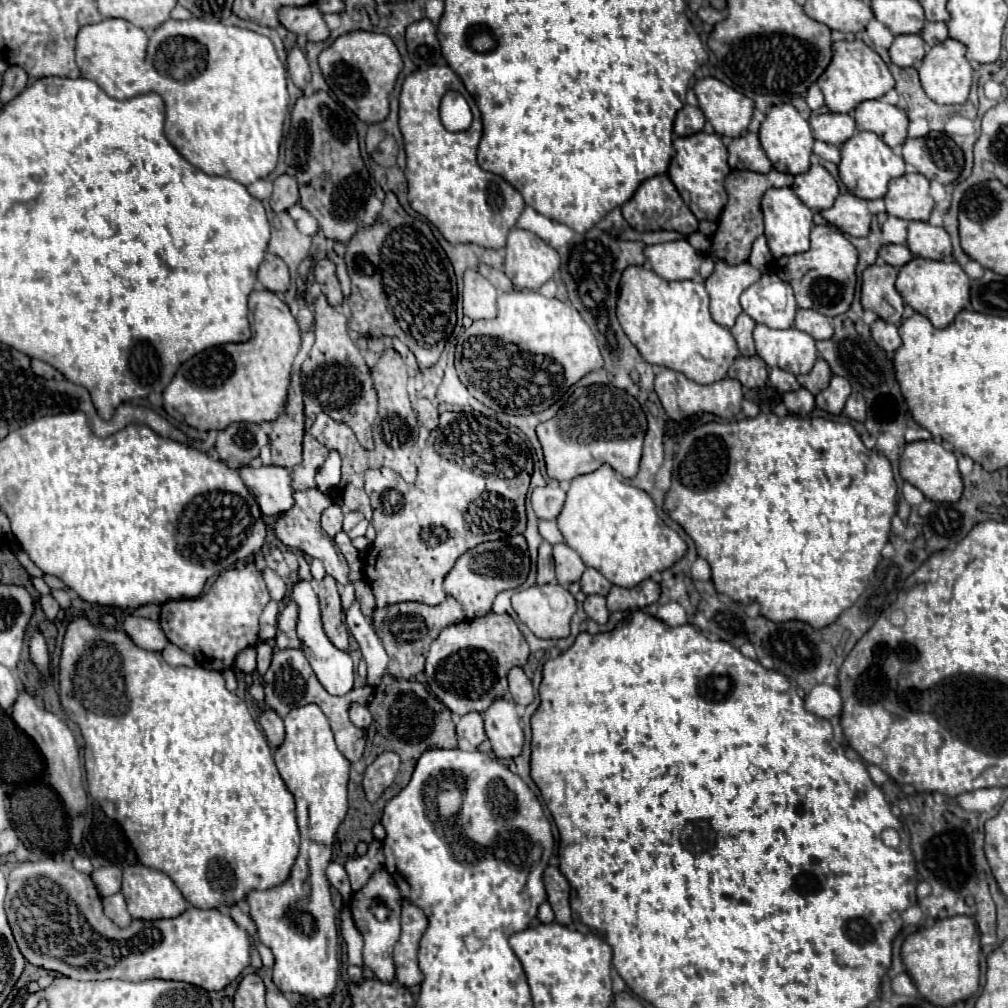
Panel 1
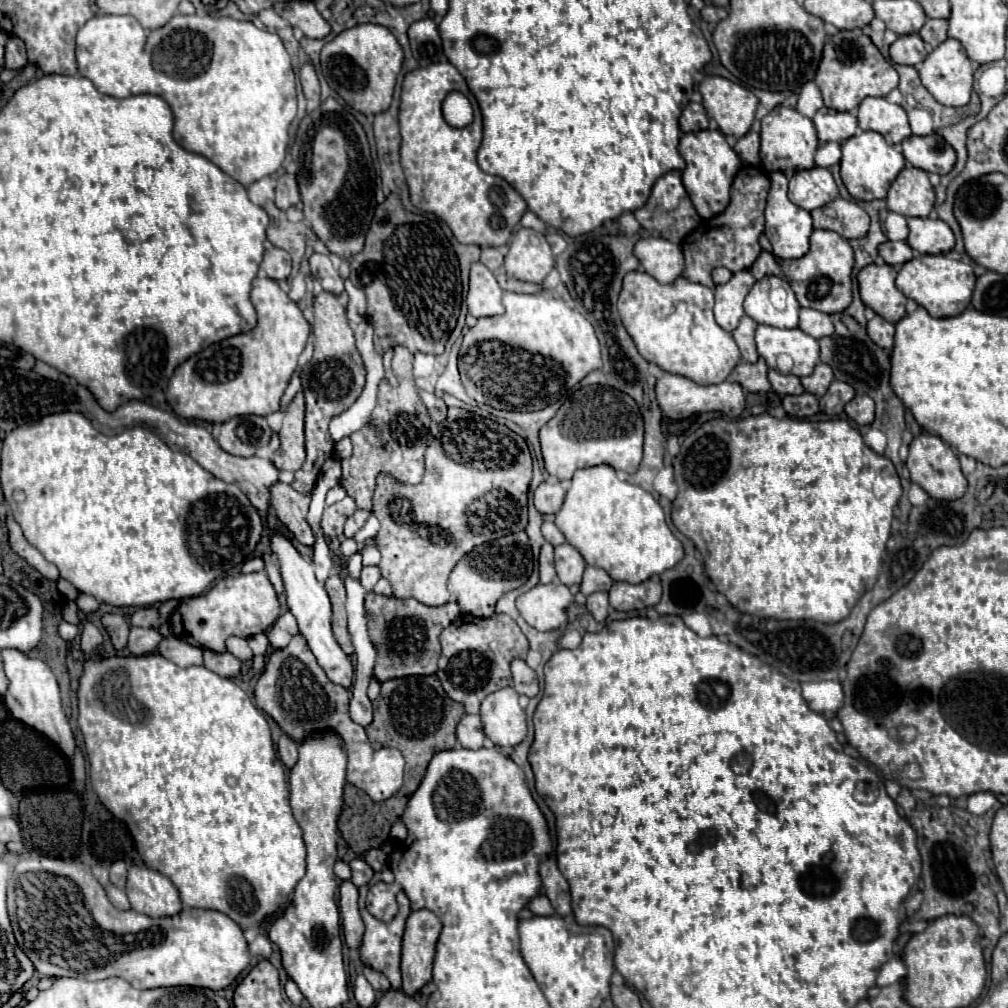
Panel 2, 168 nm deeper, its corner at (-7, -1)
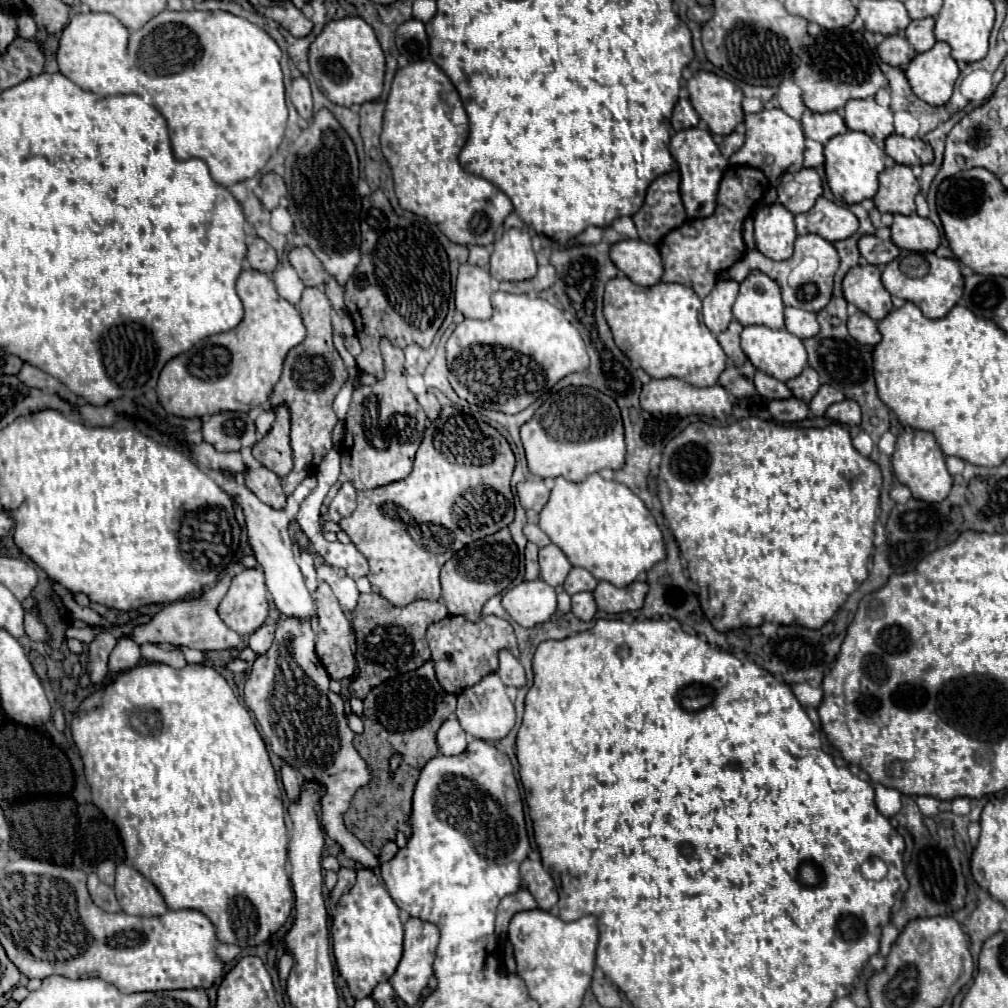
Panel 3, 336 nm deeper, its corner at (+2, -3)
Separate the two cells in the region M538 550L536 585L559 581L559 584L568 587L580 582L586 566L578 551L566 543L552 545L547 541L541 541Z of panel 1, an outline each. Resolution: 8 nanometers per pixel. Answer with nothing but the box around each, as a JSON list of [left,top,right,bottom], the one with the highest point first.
[[536,541,556,585],[553,543,586,587]]

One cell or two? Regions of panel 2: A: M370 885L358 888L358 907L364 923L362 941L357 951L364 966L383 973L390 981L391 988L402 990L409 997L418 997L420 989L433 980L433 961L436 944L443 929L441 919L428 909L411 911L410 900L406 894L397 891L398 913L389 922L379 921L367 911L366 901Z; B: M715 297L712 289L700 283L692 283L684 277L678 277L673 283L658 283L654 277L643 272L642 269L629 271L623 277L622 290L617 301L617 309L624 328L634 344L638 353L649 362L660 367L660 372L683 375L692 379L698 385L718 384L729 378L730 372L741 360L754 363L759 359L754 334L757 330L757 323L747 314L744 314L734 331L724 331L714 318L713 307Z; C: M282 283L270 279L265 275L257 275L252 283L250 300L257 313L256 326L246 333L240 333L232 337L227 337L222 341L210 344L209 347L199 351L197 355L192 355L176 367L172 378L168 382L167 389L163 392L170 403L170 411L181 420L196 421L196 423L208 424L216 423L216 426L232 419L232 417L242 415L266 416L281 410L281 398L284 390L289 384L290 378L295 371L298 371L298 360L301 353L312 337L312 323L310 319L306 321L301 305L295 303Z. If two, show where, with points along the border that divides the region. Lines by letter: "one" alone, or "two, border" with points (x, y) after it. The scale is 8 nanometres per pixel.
A: two, border (411, 911), (405, 920), (400, 948), (401, 989)
B: two, border (731, 332), (730, 334), (742, 359)
C: one

